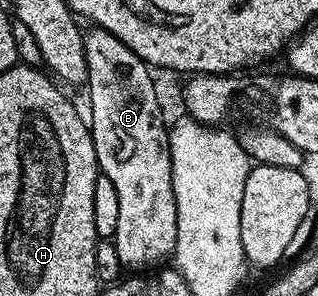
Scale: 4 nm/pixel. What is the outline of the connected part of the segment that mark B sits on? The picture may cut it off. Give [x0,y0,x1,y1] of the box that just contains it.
[84,28,177,273]

